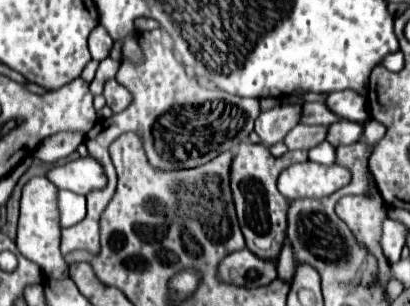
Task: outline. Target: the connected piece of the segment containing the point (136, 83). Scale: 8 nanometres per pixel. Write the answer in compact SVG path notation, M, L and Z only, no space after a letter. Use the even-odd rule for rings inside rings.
M161 28L141 32L139 46L143 50L143 62L135 64L131 60L123 60L115 76L117 82L133 94L131 106L111 118L97 120L95 126L85 134L85 146L89 154L95 154L95 158L101 162L108 182L105 189L95 190L95 194L87 196L87 216L79 224L61 232L61 254L69 254L73 250L99 254L101 214L114 196L117 186L117 174L109 155L109 146L115 138L125 132L139 134L147 158L157 170L167 172L179 168L197 168L211 162L227 148L237 148L239 142L247 140L253 132L253 122L261 112L259 100L255 98L233 96L219 88L203 88L195 76L185 72L183 62L175 58L173 50L163 44Z

